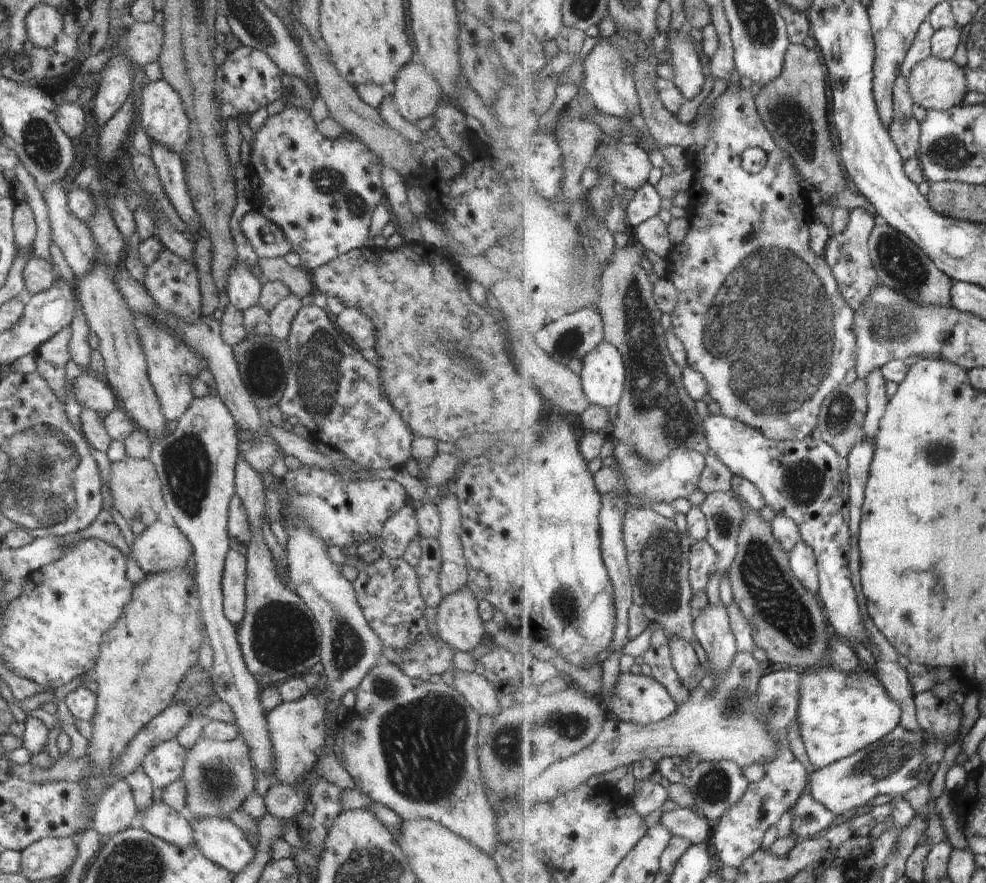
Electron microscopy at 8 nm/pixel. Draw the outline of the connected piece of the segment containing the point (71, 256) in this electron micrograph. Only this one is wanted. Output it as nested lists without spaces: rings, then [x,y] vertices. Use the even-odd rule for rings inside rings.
[[[51,183],[42,193],[50,217],[51,240],[61,249],[66,263],[78,278],[90,273],[93,269],[93,261],[97,256],[97,247],[94,245],[93,237],[87,225],[69,212],[68,197],[69,195],[66,194],[60,183]]]

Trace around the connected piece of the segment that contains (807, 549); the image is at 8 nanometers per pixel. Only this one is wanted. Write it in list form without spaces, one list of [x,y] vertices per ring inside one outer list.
[[[802,540],[791,553],[791,565],[802,583],[816,596],[821,592],[821,577],[817,553],[814,548]]]

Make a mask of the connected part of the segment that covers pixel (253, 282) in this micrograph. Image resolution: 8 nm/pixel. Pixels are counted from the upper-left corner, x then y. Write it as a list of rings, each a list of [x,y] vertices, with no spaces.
[[[237,260],[237,264],[229,273],[227,288],[230,304],[239,312],[259,306],[262,279],[256,268],[248,269]]]

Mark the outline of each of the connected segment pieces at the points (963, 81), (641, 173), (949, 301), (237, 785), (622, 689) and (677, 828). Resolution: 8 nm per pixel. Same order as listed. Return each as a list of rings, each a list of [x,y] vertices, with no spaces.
[[[930,56],[914,70],[909,84],[915,104],[927,111],[952,110],[970,92],[965,70],[953,60],[936,56]]]
[[[633,140],[601,145],[597,157],[603,159],[601,166],[609,171],[615,182],[628,189],[644,187],[655,167],[649,152]]]
[[[881,215],[871,239],[871,258],[883,285],[904,294],[917,306],[949,308],[953,304],[954,281],[944,270],[907,234],[893,228]]]
[[[241,735],[232,741],[216,741],[200,736],[194,746],[185,747],[185,764],[180,778],[185,789],[185,808],[181,816],[188,823],[217,817],[228,819],[255,792],[254,766]]]
[[[632,672],[621,674],[612,708],[613,716],[641,726],[659,724],[679,712],[679,705],[664,684]]]
[[[676,808],[663,812],[661,821],[675,836],[684,836],[693,844],[709,844],[714,825],[695,808]]]

